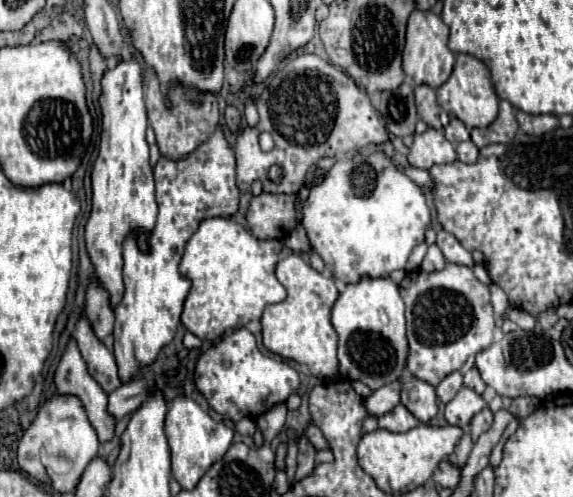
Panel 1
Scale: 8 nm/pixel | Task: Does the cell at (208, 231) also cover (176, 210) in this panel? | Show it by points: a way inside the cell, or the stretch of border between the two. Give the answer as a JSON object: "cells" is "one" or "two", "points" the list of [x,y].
{"cells":"two","points":[[191,283],[189,279],[182,277],[179,270],[180,261],[190,237],[196,232],[200,223],[206,219],[211,219],[212,217],[231,218]]}

